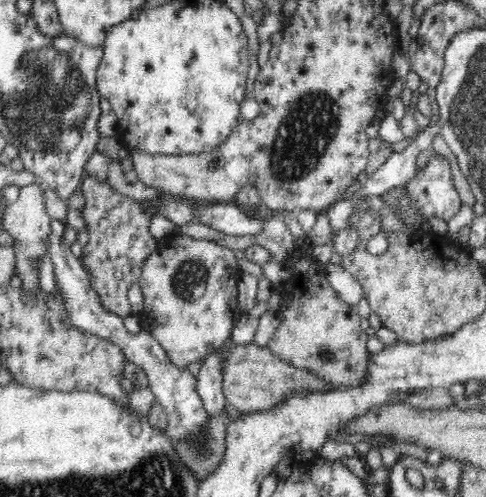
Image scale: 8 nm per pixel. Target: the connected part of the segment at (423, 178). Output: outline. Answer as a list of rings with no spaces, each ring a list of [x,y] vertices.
[[[432,156],[424,170],[405,184],[405,194],[421,218],[432,216],[448,222],[462,208],[462,200],[452,182],[450,162],[444,156]]]

